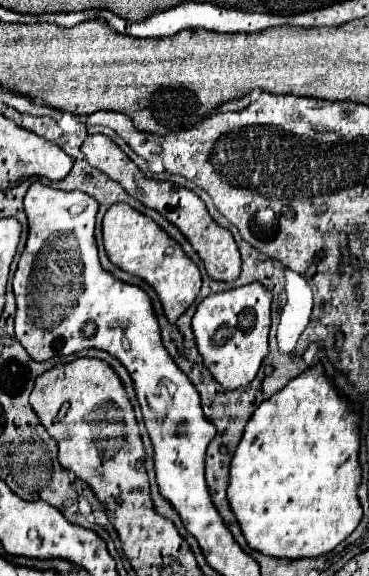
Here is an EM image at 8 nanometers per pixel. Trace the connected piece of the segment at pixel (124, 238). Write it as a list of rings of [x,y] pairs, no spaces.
[[[113,204],[103,216],[103,244],[109,260],[121,270],[143,278],[147,284],[155,288],[163,310],[171,324],[193,304],[201,290],[201,272],[193,264],[193,260],[183,252],[183,248],[163,232],[153,220],[145,218],[141,212],[131,208],[129,204]]]

